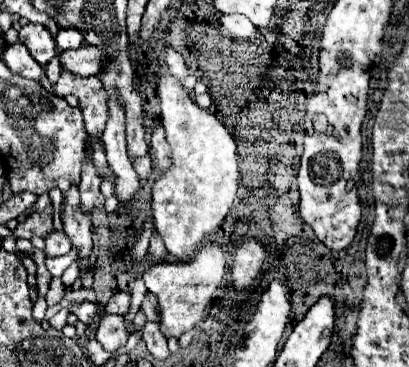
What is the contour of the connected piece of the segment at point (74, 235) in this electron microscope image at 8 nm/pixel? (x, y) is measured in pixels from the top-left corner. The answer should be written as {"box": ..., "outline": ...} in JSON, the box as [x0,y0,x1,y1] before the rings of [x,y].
{"box":[64,188,92,262],"outline":[[[70,188],[64,194],[64,232],[72,242],[72,250],[78,252],[78,262],[86,260],[92,254],[92,222],[80,212],[78,188]]]}

